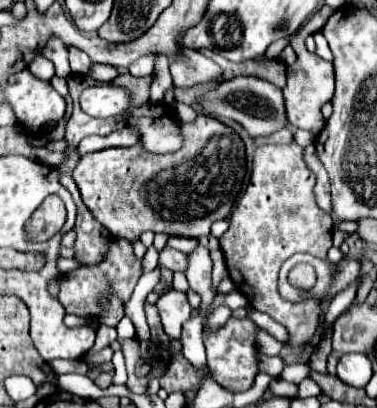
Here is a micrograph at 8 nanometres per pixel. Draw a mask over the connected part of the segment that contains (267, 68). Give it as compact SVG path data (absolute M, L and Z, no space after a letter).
M206 49L200 50L206 56L212 56L214 62L218 62L224 70L224 76L222 80L230 80L230 78L236 78L236 76L260 76L260 78L266 78L268 82L272 82L274 86L278 88L284 88L284 82L286 82L286 72L284 72L284 64L280 60L270 60L270 62L254 62L254 60L248 60L248 62L240 62L240 64L234 64L230 60L224 60L220 58L218 54Z

